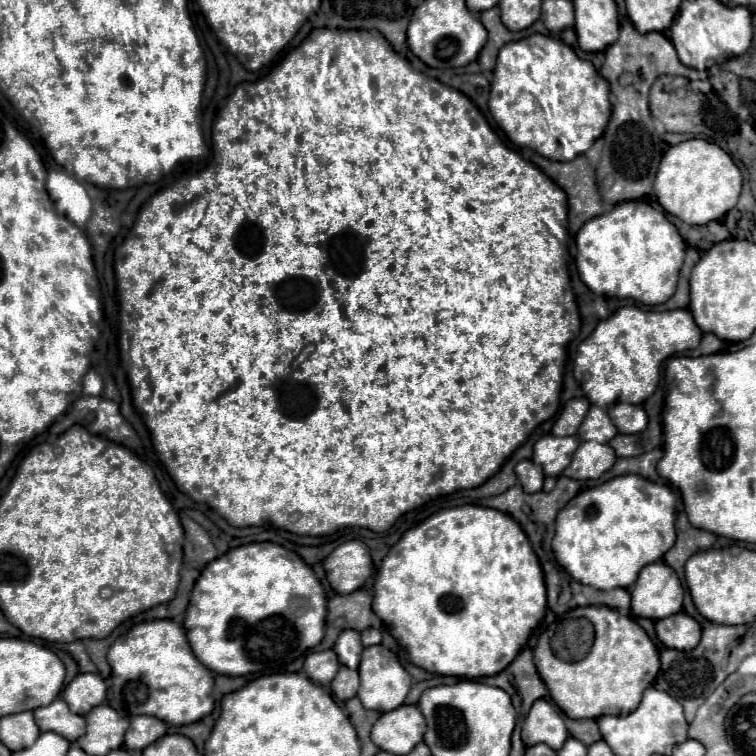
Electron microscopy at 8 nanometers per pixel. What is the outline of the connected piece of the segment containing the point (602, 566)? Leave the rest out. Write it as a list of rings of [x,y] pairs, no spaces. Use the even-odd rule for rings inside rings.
[[[638,474],[616,476],[596,488],[584,490],[558,512],[556,536],[552,540],[554,556],[558,564],[582,584],[588,584],[598,590],[610,590],[618,586],[630,588],[638,578],[638,572],[646,564],[660,560],[674,546],[674,502],[676,494],[670,486],[650,482]]]

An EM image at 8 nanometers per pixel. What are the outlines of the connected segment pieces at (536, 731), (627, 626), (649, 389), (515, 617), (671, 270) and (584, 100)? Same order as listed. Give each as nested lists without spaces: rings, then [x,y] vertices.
[[[544,698],[536,700],[522,726],[522,742],[526,746],[534,746],[542,742],[548,744],[552,750],[558,750],[562,748],[566,738],[568,738],[568,730],[558,710]]]
[[[574,608],[574,616],[584,616],[594,624],[596,636],[590,652],[580,662],[558,660],[550,647],[553,629],[541,633],[533,650],[534,664],[550,690],[552,700],[570,718],[600,718],[604,714],[630,714],[638,708],[644,690],[655,681],[660,670],[660,655],[650,636],[636,620],[614,612],[614,608]]]
[[[622,306],[602,320],[596,330],[578,346],[574,358],[574,378],[580,382],[586,398],[600,408],[616,402],[642,404],[652,396],[660,382],[660,366],[670,356],[692,350],[700,344],[702,330],[696,326],[692,312],[680,310],[642,310]]]
[[[474,504],[440,510],[440,512],[432,514],[430,518],[426,518],[422,524],[406,530],[404,536],[390,548],[390,552],[382,560],[382,566],[376,574],[372,595],[372,610],[390,628],[392,636],[408,650],[412,664],[416,664],[428,672],[436,672],[436,674],[444,674],[444,676],[460,676],[460,678],[462,676],[464,678],[480,678],[480,676],[494,676],[498,672],[502,672],[516,658],[516,654],[527,646],[530,632],[538,626],[538,622],[544,618],[547,611],[544,574],[542,574],[540,562],[530,546],[530,540],[524,534],[524,530],[520,528],[520,524],[506,512],[500,512],[494,508],[484,508],[484,506],[474,506]]]
[[[626,200],[622,204],[616,204],[610,212],[588,220],[576,234],[576,248],[576,266],[580,278],[592,292],[602,296],[632,298],[644,304],[662,304],[676,292],[686,244],[678,234],[678,228],[660,210],[652,208],[644,200]]]
[[[532,34],[518,42],[506,44],[498,54],[488,106],[496,124],[516,146],[532,148],[556,162],[566,162],[584,154],[594,140],[602,136],[610,120],[610,82],[596,72],[592,62],[578,58],[572,46],[564,40]]]

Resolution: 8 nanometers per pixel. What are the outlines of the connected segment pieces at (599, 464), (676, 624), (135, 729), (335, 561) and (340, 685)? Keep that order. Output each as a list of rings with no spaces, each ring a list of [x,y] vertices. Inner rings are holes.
[[[582,442],[572,456],[570,466],[564,470],[564,476],[574,480],[598,478],[614,464],[614,460],[616,460],[614,450],[608,444]]]
[[[678,612],[666,620],[658,620],[656,634],[658,640],[668,648],[692,650],[700,642],[700,624],[686,612]]]
[[[132,716],[124,746],[128,750],[144,750],[164,734],[166,734],[166,724],[162,720],[154,716]]]
[[[348,540],[330,552],[324,560],[324,568],[330,586],[338,594],[350,594],[362,588],[372,574],[372,558],[362,542]]]
[[[340,666],[338,676],[332,680],[332,692],[336,694],[338,700],[348,700],[352,696],[356,696],[356,690],[360,686],[360,678],[356,670],[350,670],[346,666]]]

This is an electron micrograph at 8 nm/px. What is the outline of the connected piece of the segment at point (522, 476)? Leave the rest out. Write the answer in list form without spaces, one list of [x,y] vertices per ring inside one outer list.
[[[522,460],[516,464],[514,468],[518,482],[522,484],[524,492],[538,492],[542,490],[542,482],[544,482],[544,472],[542,468],[538,468],[538,464],[534,464],[532,460]]]

